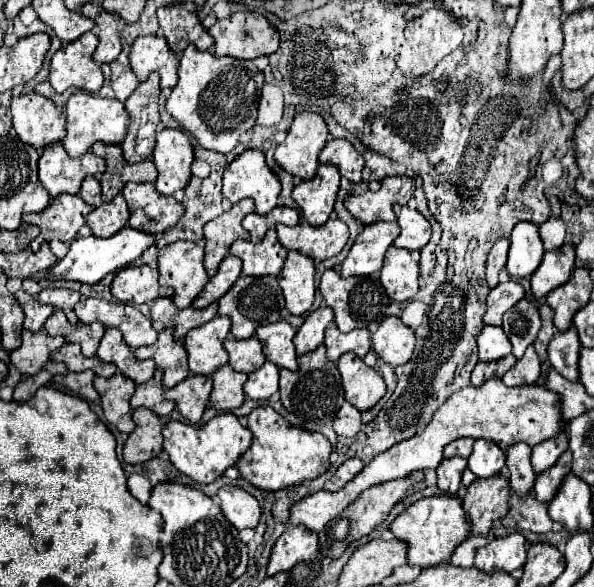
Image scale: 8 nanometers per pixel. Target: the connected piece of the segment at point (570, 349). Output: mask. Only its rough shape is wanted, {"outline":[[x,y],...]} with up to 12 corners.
{"outline":[[570,326],[548,344],[548,364],[578,380],[578,332]]}

